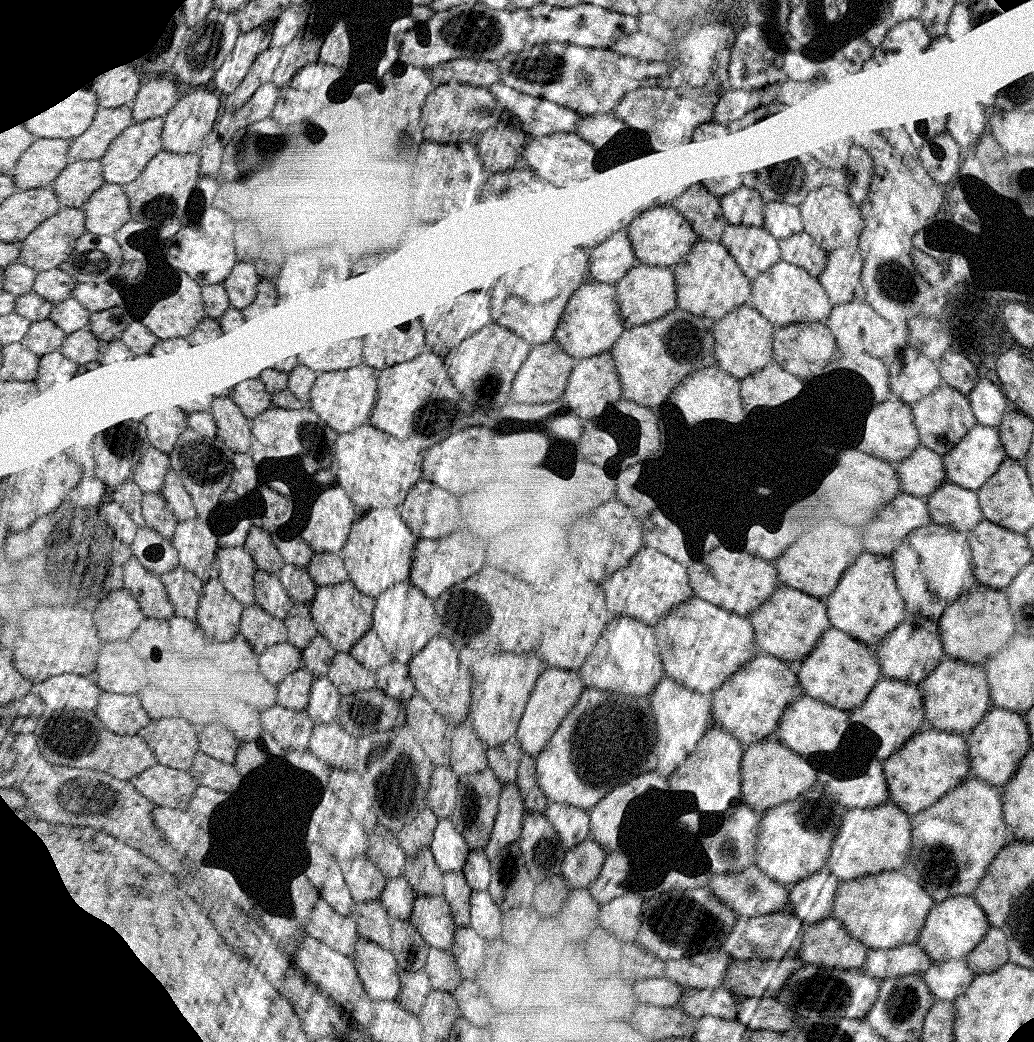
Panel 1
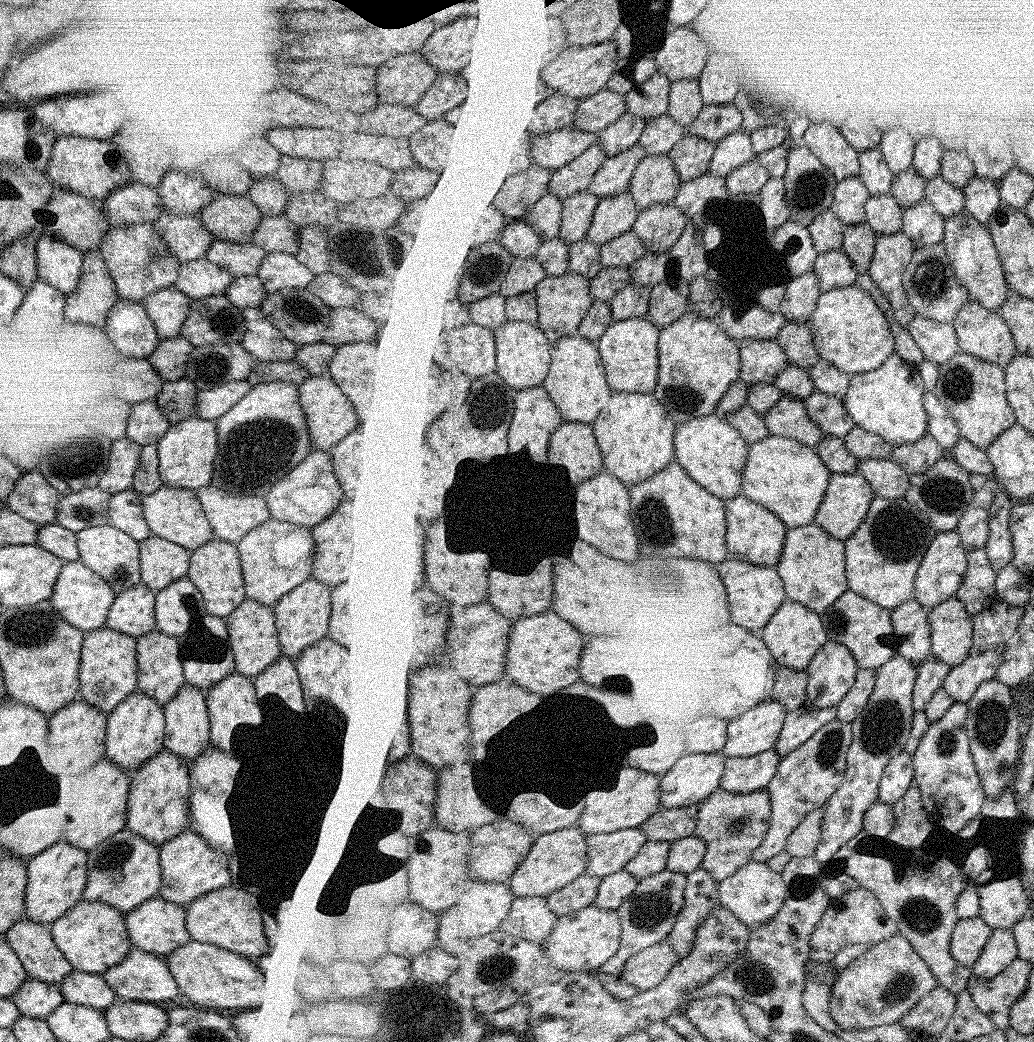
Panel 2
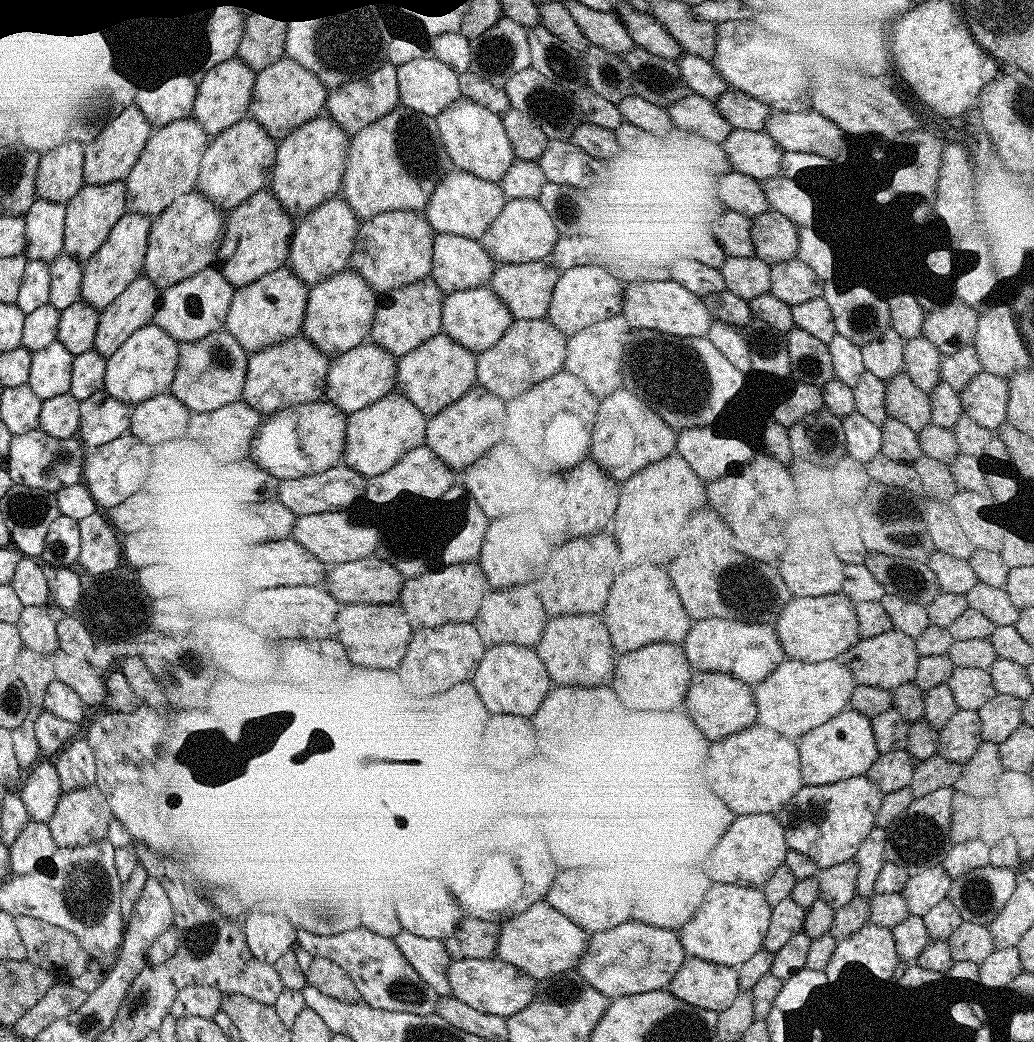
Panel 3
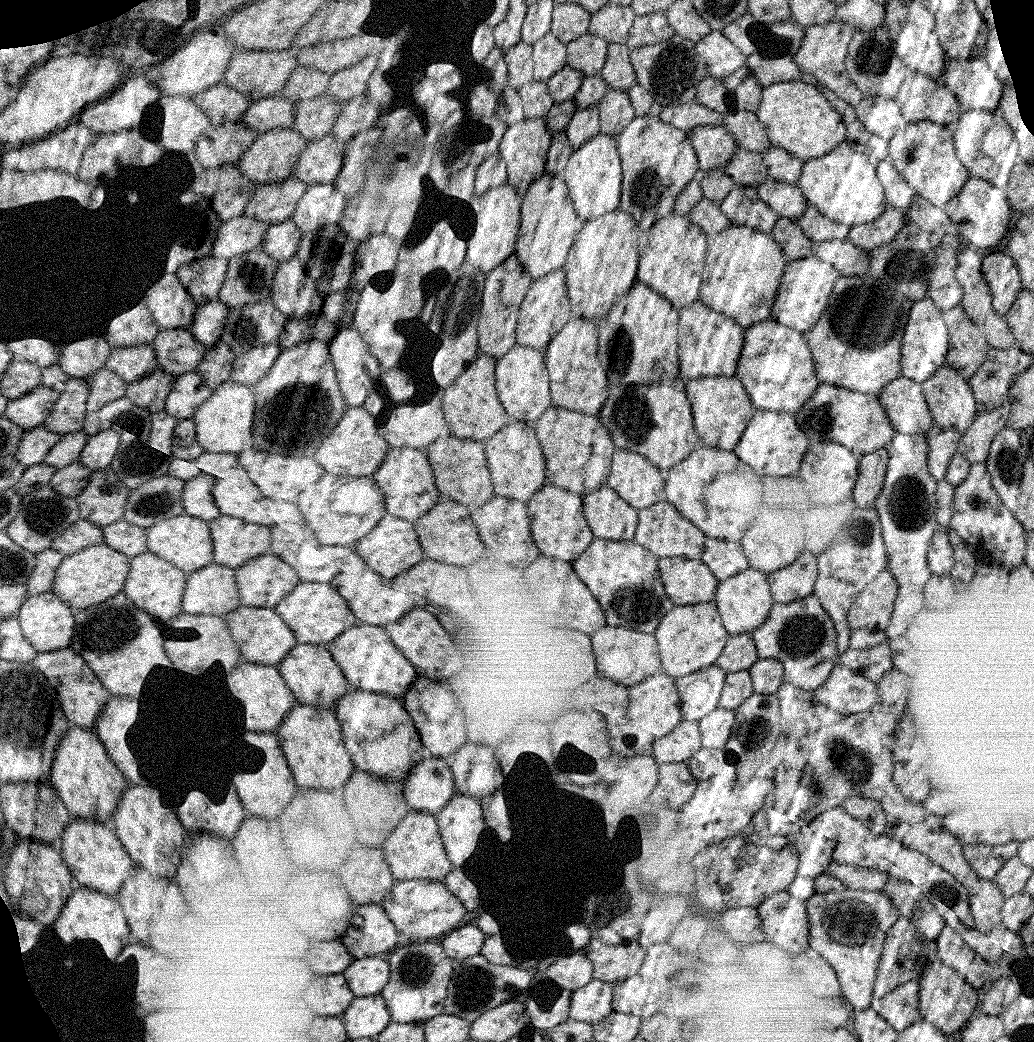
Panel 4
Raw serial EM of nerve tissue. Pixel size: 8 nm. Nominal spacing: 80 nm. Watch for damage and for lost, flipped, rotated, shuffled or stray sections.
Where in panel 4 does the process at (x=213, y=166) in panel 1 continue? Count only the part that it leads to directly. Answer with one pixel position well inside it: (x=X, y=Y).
(x=936, y=220)

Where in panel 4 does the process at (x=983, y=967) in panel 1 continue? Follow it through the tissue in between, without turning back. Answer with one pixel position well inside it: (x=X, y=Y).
(x=12, y=646)

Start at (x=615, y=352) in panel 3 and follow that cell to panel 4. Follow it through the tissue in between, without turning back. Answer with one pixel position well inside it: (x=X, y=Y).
(x=280, y=478)

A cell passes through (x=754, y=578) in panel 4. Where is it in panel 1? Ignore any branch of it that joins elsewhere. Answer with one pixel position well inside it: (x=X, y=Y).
(x=659, y=233)

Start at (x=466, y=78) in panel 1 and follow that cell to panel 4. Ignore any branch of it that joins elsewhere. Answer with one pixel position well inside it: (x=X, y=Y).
(x=874, y=467)

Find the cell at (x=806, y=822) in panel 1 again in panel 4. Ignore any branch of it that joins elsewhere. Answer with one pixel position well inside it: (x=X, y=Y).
(x=180, y=540)

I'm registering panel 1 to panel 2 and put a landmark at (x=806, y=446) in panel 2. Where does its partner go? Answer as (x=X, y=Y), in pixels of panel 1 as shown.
(x=273, y=287)

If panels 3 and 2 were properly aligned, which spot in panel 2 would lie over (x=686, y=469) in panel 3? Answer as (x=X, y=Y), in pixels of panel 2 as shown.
(x=350, y=437)

